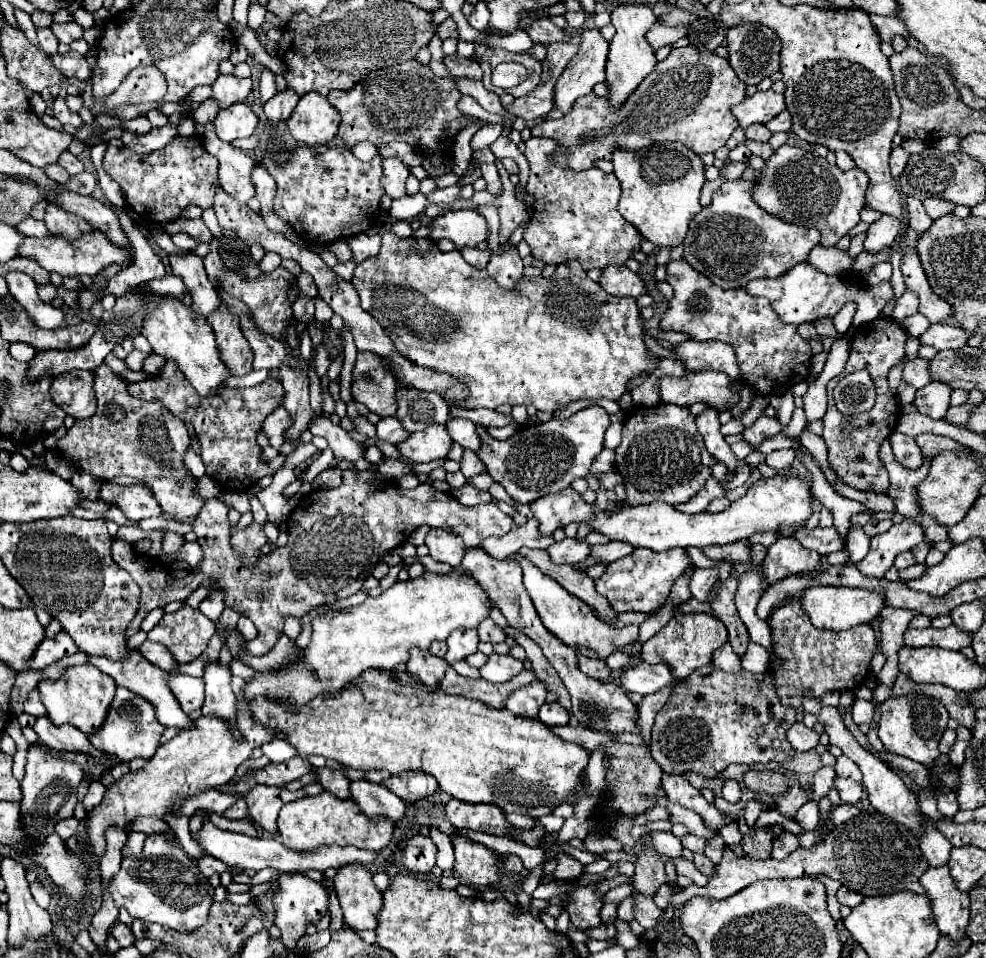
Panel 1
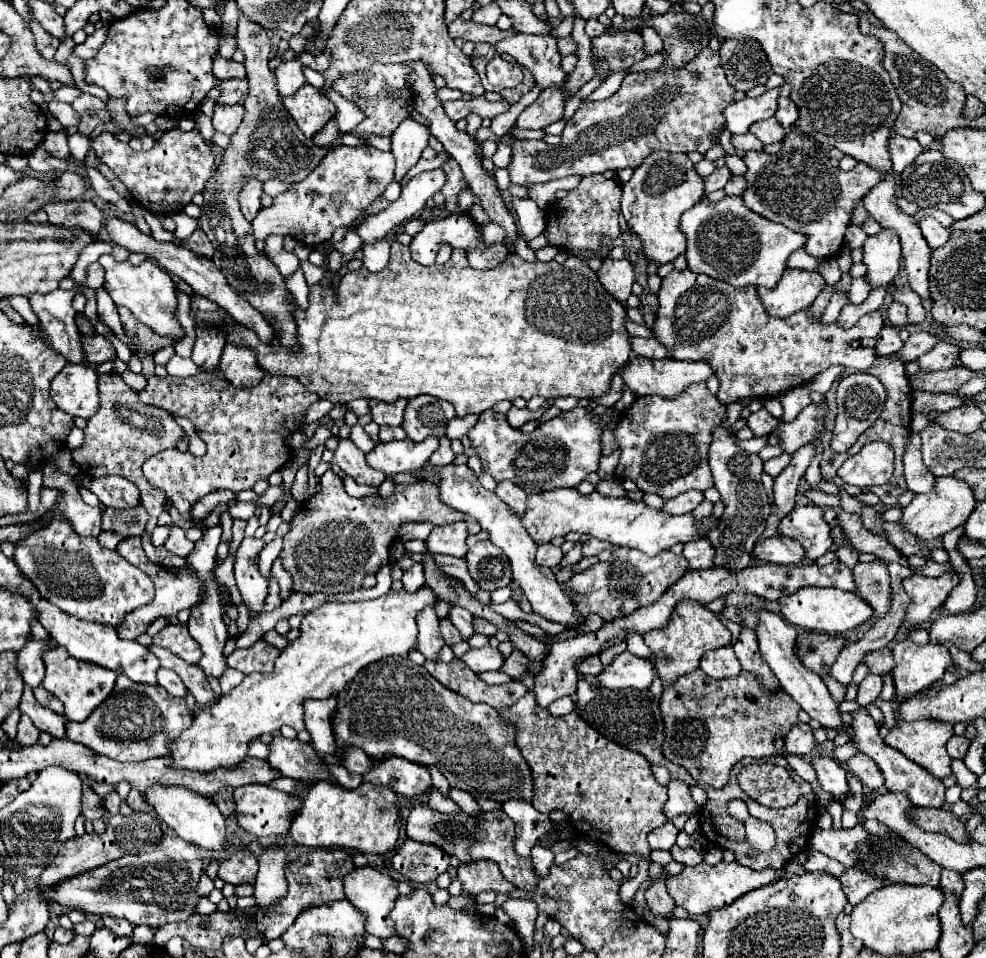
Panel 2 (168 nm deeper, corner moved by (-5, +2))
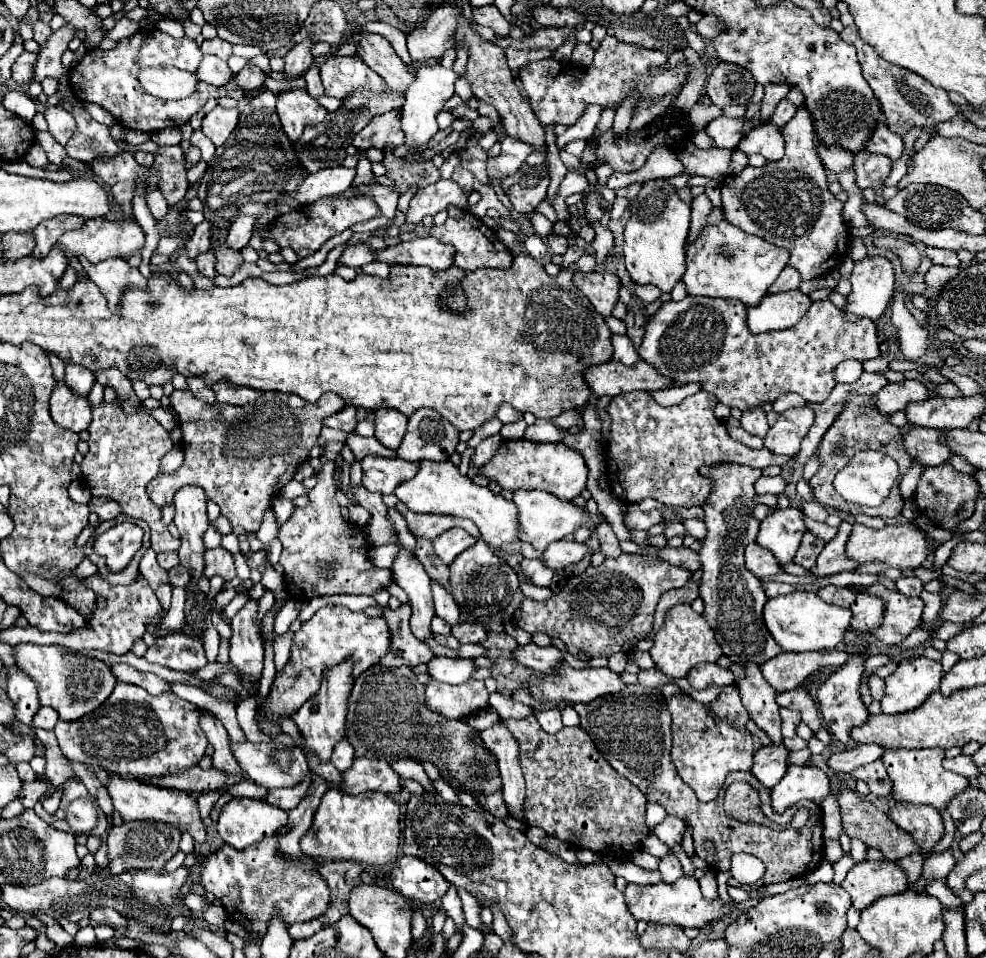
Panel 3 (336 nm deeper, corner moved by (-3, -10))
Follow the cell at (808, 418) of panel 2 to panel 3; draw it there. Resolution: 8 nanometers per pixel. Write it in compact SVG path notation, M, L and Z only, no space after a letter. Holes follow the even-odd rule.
M698 391L686 399L682 399L678 405L662 407L658 405L648 393L622 393L612 399L608 413L612 417L612 439L606 449L606 461L608 461L608 479L612 493L624 501L624 503L638 503L646 497L652 497L664 505L704 505L710 493L710 479L702 477L698 473L698 467L702 465L714 465L714 463L737 463L764 469L768 465L780 465L784 467L792 457L772 453L770 449L750 449L738 441L734 441L728 435L728 429L722 421L716 419L714 407L718 405L718 399L712 393Z

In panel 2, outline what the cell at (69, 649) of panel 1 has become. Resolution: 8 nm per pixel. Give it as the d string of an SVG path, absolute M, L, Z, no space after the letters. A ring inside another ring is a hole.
M32 641L32 643L24 645L24 649L20 649L18 659L16 659L16 669L28 687L36 687L42 683L42 679L44 679L42 653L50 647L52 645L46 641Z

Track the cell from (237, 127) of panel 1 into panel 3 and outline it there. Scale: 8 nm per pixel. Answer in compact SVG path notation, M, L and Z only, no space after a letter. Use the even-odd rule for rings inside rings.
M218 105L202 119L202 133L218 147L236 129L238 115L240 115L238 109L224 109Z

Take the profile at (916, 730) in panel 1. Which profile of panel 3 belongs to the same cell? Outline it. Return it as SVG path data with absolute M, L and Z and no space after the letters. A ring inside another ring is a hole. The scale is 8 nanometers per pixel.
M890 749L890 751L886 751L882 757L882 763L886 765L888 775L894 783L892 795L900 801L932 805L938 811L946 809L948 801L956 793L960 793L968 787L968 779L946 771L940 763L944 759L944 755L946 755L944 749Z

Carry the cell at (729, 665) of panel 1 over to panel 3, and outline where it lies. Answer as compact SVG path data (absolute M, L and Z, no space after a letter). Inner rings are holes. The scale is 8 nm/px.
M700 663L688 673L686 679L690 681L690 685L694 689L706 689L710 685L724 687L724 685L732 685L736 681L734 673L730 669L720 667L718 663Z

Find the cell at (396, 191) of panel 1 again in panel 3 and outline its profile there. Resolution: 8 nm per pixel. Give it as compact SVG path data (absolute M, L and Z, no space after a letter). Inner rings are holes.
M434 65L428 69L418 69L414 85L410 85L406 93L406 101L402 107L402 131L406 137L406 145L420 147L426 145L432 135L438 131L436 113L444 109L444 99L450 99L454 95L454 83L460 75L452 69L444 69L442 65Z

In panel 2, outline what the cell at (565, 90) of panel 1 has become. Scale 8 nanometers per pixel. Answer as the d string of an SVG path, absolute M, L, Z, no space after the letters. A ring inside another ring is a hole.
M550 87L542 91L540 97L520 113L514 127L516 129L544 129L550 123L560 121L562 111L564 111L564 87Z

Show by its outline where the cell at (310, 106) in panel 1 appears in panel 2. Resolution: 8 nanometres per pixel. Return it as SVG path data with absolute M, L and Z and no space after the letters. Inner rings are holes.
M308 83L302 85L294 95L282 97L282 101L306 137L312 137L318 129L326 125L328 119L336 115L334 103Z

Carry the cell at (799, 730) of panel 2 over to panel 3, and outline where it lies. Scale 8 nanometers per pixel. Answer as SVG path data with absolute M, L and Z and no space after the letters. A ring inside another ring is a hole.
M768 745L762 747L754 753L754 765L752 765L752 773L758 777L758 781L766 787L774 787L780 777L784 777L786 769L788 769L788 755L790 749L786 749L784 745Z

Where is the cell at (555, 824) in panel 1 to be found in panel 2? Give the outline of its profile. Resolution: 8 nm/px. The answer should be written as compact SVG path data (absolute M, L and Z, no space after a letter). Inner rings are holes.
M510 799L502 803L502 809L516 823L516 853L522 857L528 857L532 845L546 835L546 831L552 831L548 815L538 813L524 799Z

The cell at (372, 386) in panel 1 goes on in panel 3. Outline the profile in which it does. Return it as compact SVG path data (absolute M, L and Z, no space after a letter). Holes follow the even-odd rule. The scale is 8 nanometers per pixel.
M376 409L374 427L376 427L376 439L382 445L390 449L398 449L406 433L406 417L396 409Z

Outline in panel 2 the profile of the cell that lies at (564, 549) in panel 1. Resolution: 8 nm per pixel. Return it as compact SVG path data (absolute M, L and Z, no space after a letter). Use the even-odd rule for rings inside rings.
M552 543L538 545L538 551L536 551L536 563L538 563L538 565L552 569L552 567L556 567L560 561L562 561L562 551L560 551L560 547L554 547Z

